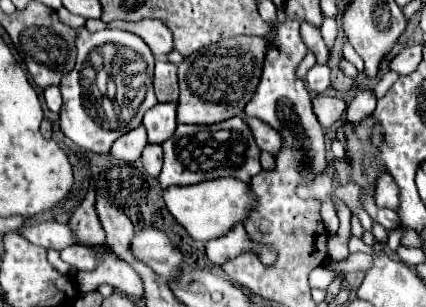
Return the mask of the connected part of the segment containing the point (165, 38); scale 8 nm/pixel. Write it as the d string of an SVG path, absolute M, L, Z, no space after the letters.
M86 20L86 28L92 30L92 32L104 30L104 28L120 28L120 30L134 32L140 38L144 38L144 42L150 46L150 50L152 50L152 54L156 58L166 58L174 50L172 32L160 20L138 20L138 22L124 22L124 20L116 20L116 22Z

